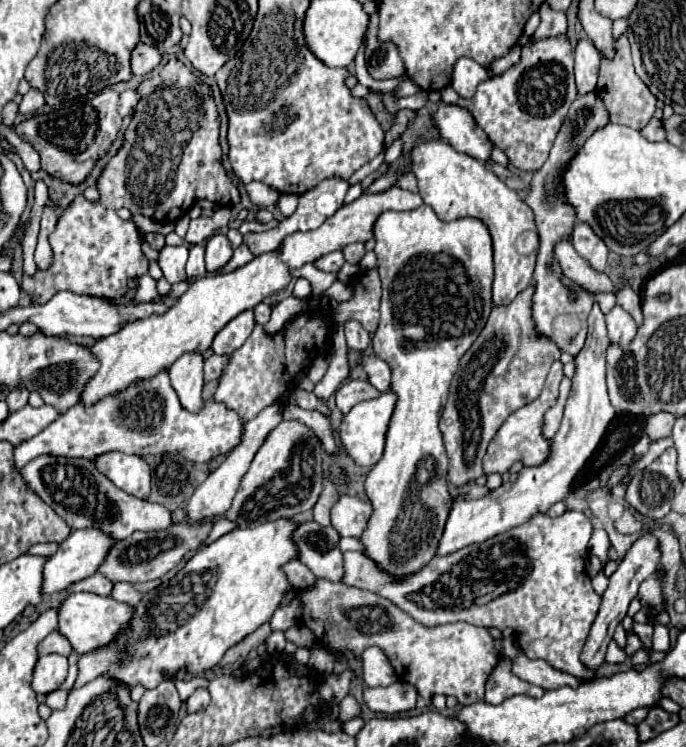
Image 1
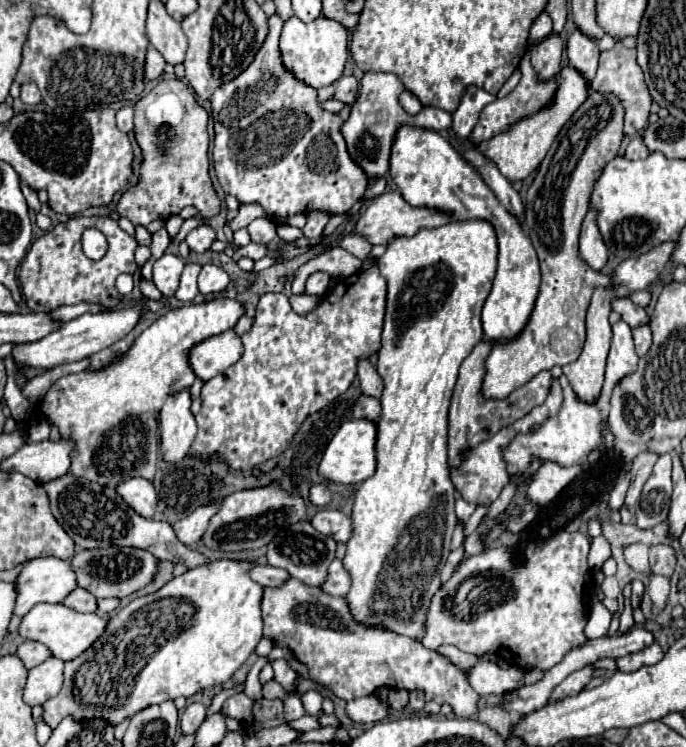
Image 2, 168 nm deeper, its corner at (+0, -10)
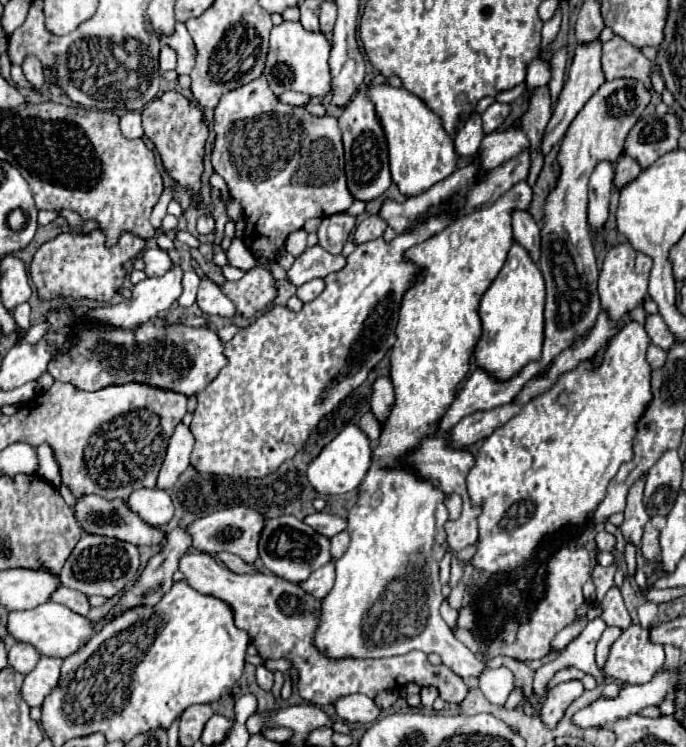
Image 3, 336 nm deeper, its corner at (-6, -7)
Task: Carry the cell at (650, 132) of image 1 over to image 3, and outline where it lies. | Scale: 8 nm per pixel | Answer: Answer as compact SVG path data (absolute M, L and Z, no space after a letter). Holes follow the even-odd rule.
M621 155L617 161L617 169L615 169L615 185L617 189L621 189L625 183L629 183L631 179L635 179L641 171L641 165L629 157L629 155Z

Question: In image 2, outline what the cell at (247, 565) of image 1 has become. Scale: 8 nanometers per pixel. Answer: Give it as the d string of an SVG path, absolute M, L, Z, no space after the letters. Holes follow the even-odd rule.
M215 560L209 566L199 566L173 578L161 590L135 598L117 610L107 622L105 632L81 656L65 664L61 692L43 704L43 720L47 726L51 730L57 728L65 716L71 716L77 722L105 720L107 724L117 726L125 718L131 718L153 704L175 700L179 696L189 698L201 690L227 682L243 666L263 636L259 610L263 586L247 578L251 566L255 566L255 562Z

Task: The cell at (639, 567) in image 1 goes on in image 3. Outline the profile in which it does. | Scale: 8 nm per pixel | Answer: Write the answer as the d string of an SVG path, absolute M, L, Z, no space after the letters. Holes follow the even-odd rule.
M571 679L565 683L555 685L549 695L547 701L541 709L541 719L545 721L547 727L555 727L557 721L563 717L565 709L583 693L583 683L579 679Z

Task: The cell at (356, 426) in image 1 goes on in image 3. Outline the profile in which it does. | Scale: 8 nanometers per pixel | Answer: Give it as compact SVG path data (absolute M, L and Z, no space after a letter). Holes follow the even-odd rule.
M347 425L329 445L325 445L319 457L309 465L307 469L309 483L319 495L339 495L339 493L353 491L367 475L371 467L371 457L373 451L371 451L369 437L357 425Z

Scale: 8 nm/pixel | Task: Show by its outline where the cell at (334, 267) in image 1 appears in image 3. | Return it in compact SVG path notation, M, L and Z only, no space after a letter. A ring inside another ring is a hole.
M311 279L311 281L307 281L305 285L301 285L297 289L297 297L303 303L307 303L307 301L313 301L317 295L321 295L323 289L325 289L325 281L323 279Z

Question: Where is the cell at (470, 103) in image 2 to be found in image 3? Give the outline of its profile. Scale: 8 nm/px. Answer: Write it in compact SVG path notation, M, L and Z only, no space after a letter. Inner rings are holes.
M473 111L469 119L465 121L463 129L457 131L455 135L455 151L459 157L473 157L483 141L483 129L481 129L481 115Z

